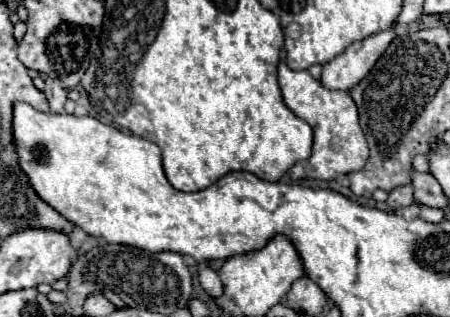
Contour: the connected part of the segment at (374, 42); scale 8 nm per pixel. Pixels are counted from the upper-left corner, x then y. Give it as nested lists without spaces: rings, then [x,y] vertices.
[[[391,27],[387,31],[375,33],[363,41],[353,43],[333,61],[323,65],[323,73],[319,81],[327,89],[351,91],[351,87],[355,87],[371,71],[371,67],[383,55],[387,45],[393,41],[393,37],[395,37],[395,31]]]

